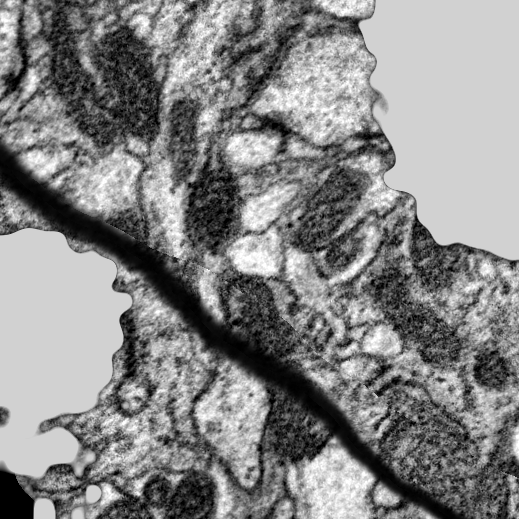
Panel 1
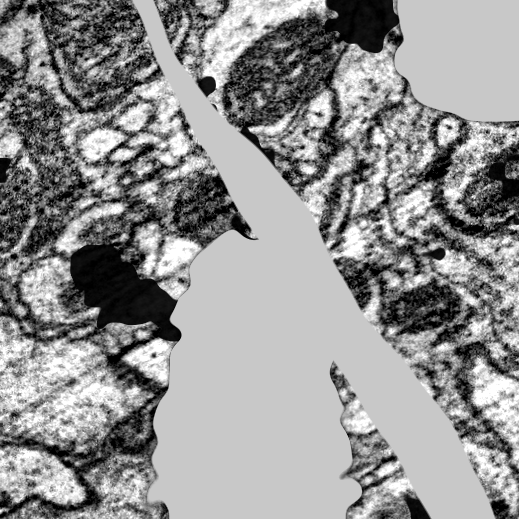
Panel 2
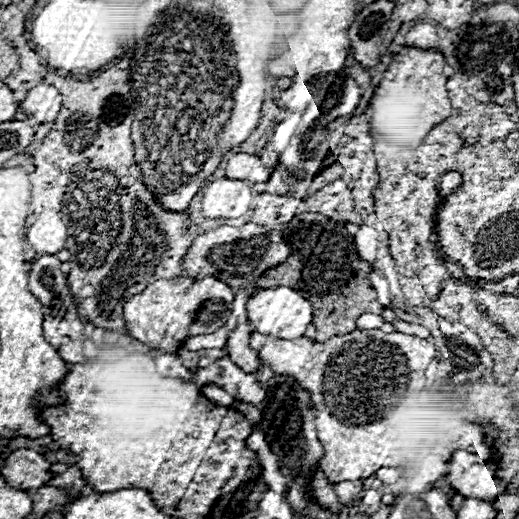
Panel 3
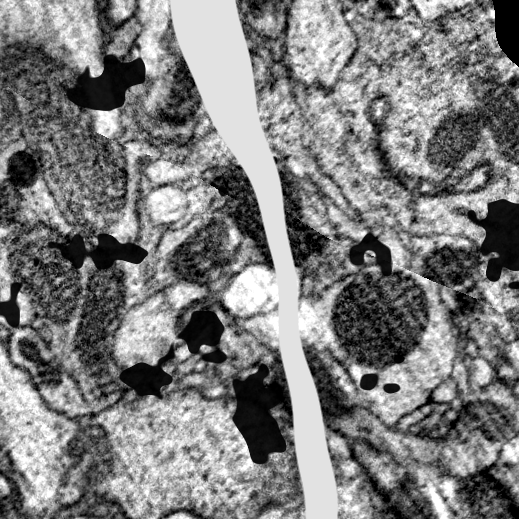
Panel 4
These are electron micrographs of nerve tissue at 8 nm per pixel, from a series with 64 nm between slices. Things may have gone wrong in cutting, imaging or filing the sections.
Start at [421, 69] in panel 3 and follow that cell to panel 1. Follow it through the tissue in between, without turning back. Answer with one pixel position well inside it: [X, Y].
[236, 26]

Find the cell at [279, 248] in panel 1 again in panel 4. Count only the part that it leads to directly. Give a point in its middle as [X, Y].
[259, 289]

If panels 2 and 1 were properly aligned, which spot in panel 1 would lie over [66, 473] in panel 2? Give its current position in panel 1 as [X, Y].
[311, 3]

